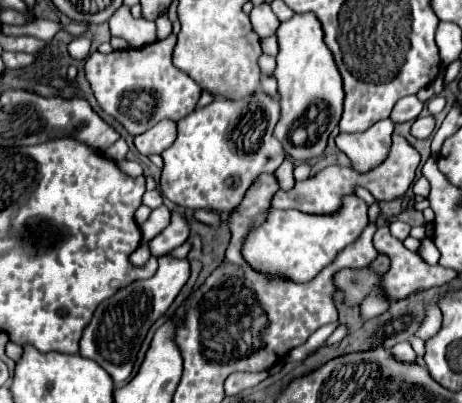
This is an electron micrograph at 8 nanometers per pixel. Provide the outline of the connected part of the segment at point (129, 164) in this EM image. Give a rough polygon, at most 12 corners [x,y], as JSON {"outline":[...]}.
{"outline":[[123,160],[118,167],[133,178],[143,174],[141,165],[134,161]]}

